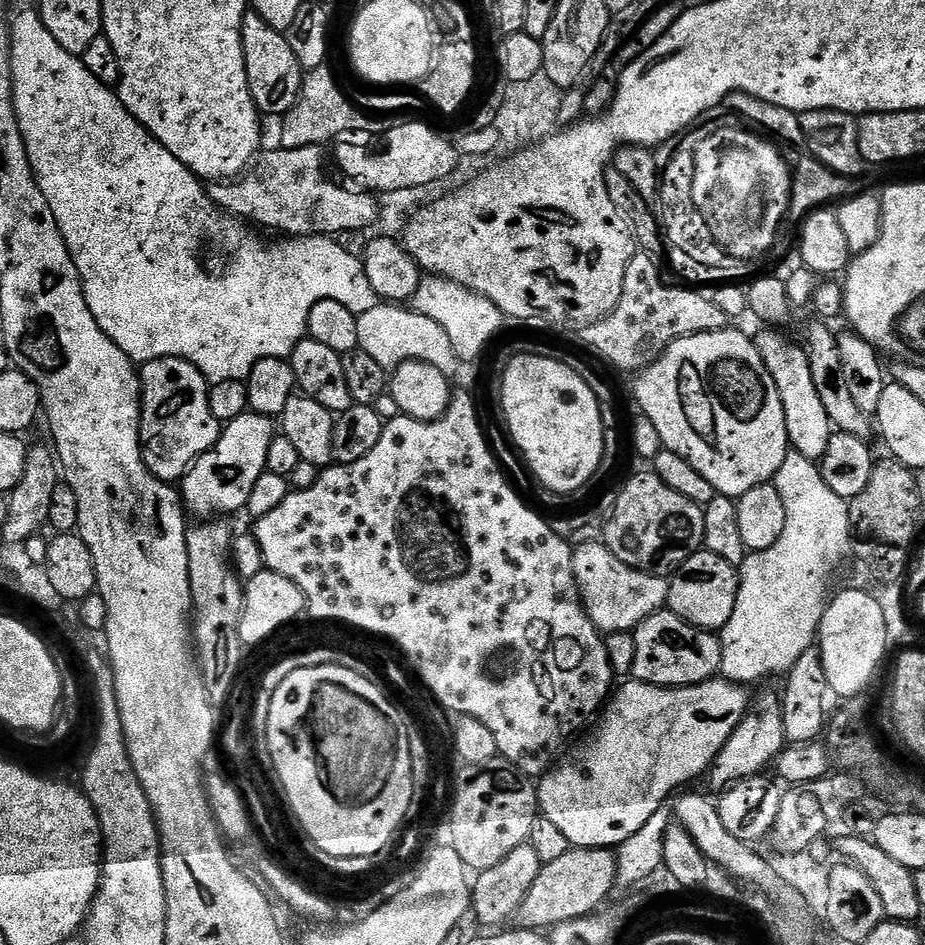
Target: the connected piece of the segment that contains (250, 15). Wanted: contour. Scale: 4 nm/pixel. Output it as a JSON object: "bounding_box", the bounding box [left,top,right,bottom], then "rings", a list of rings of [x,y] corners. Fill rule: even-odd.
{"bounding_box":[242,10,306,117],"rings":[[[249,10],[242,22],[242,50],[246,58],[246,78],[256,107],[265,117],[283,117],[300,97],[306,75],[298,58],[294,58],[294,50],[290,50],[287,35],[269,26],[259,13]]]}

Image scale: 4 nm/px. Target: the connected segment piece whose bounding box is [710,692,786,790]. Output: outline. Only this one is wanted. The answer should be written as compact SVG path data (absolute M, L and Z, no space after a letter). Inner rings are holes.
M764 692L760 697L751 701L748 713L730 734L726 746L716 756L716 761L712 763L710 777L712 784L719 790L727 790L733 784L739 784L742 780L749 780L751 776L761 775L765 771L764 767L775 761L786 747L784 738L784 727L782 726L782 710L780 709L780 696L777 693Z

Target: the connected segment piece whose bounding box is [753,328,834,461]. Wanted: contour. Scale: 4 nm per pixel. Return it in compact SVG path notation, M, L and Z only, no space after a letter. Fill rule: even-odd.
M764 328L760 331L762 332L753 335L755 348L762 355L763 365L766 366L766 370L769 370L775 385L778 386L779 398L782 400L783 412L786 414L789 445L793 451L804 457L819 461L826 452L826 446L834 434L834 429L822 404L822 398L815 389L808 353L798 342L797 345L778 333L781 331L772 328Z

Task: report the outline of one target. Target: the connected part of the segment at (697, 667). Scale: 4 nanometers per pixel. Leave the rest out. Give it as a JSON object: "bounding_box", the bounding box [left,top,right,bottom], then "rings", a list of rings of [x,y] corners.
{"bounding_box":[632,610,722,688],"rings":[[[661,610],[654,613],[653,616],[646,618],[634,629],[634,635],[636,645],[634,646],[632,676],[644,684],[653,684],[659,688],[685,688],[713,679],[720,671],[722,645],[719,635],[707,628],[695,628],[694,625],[675,616],[673,612]]]}

